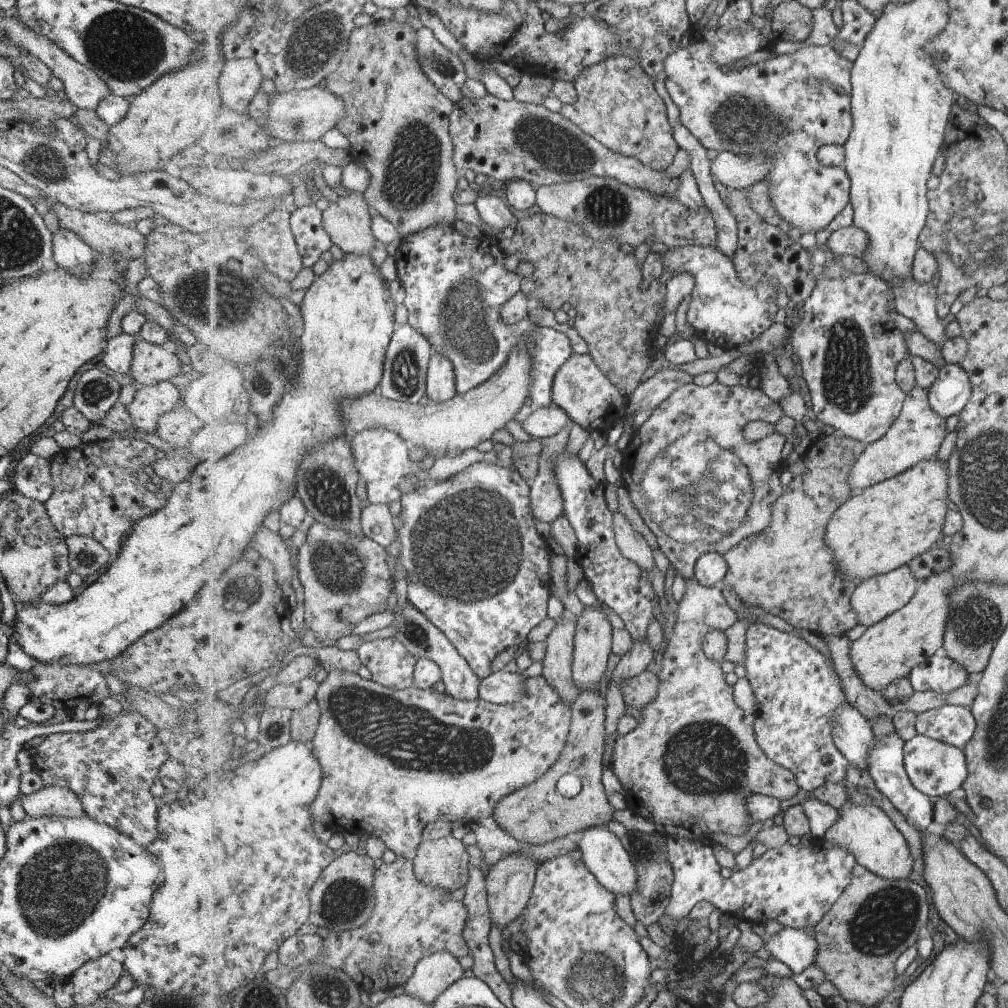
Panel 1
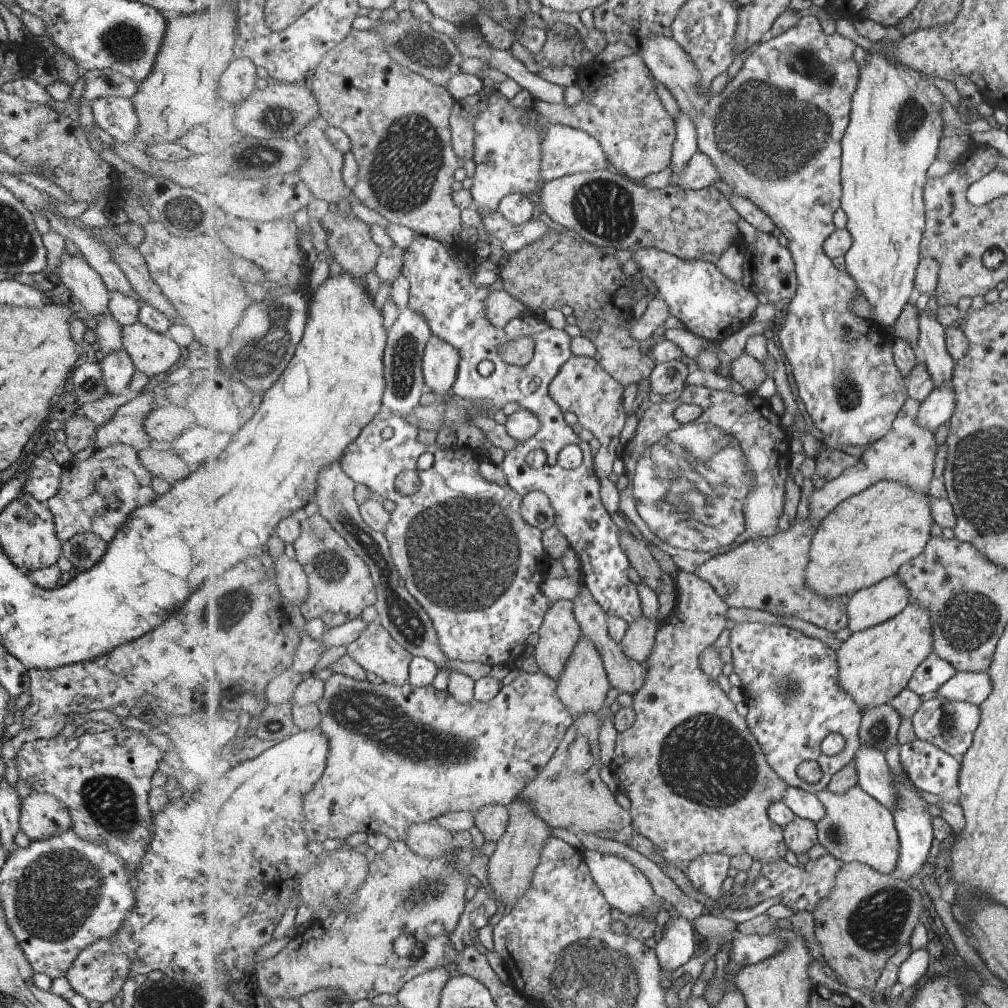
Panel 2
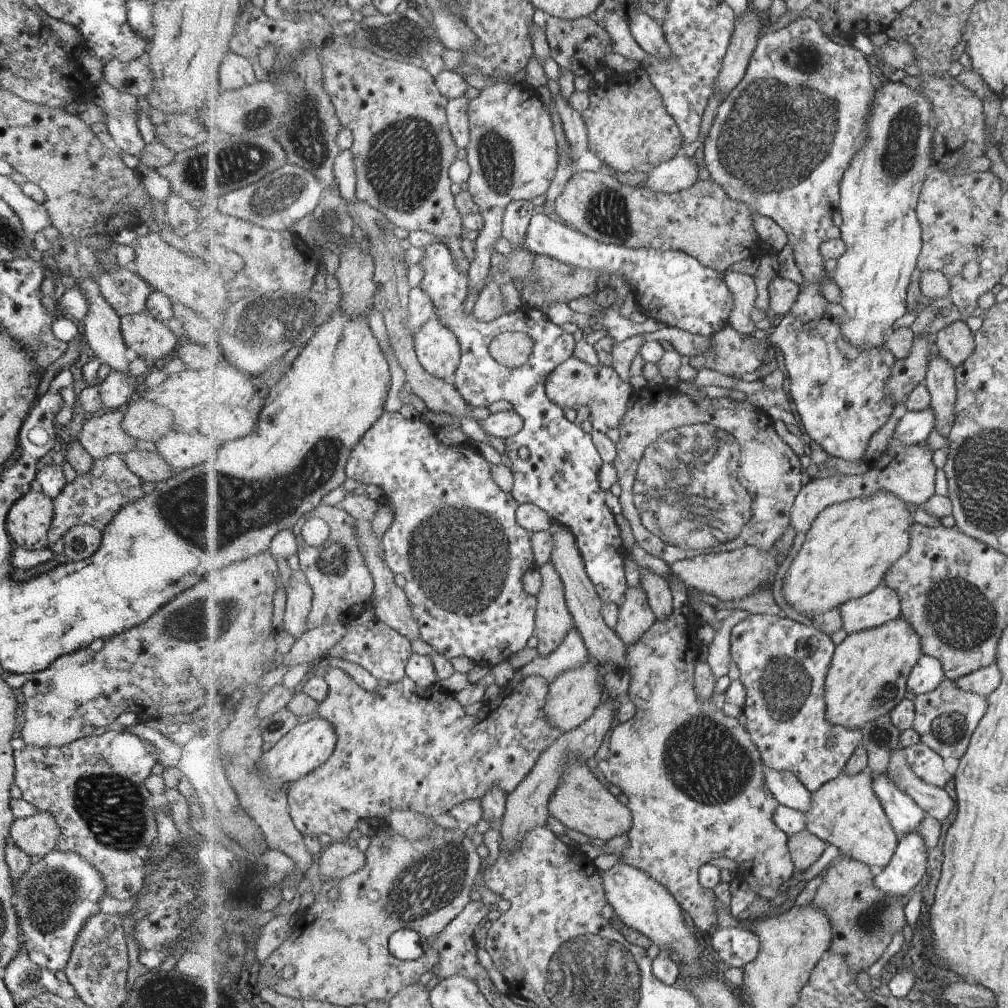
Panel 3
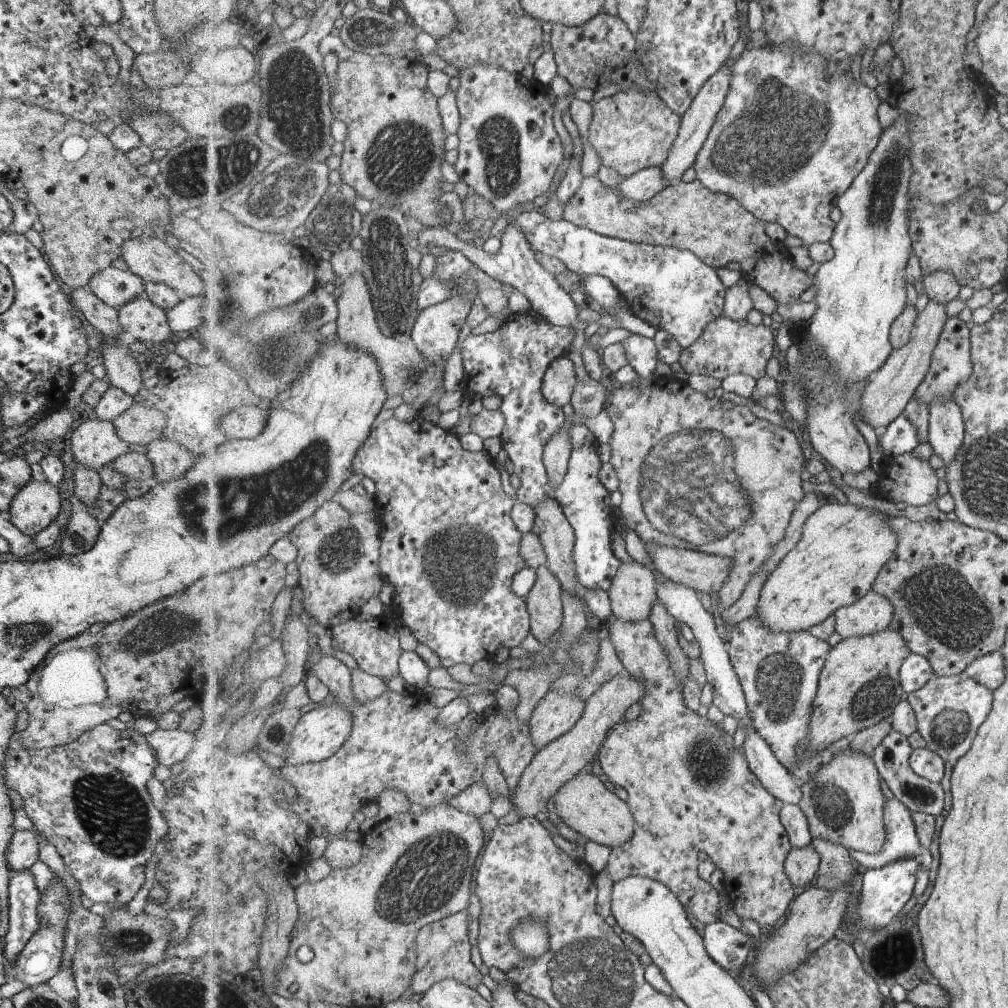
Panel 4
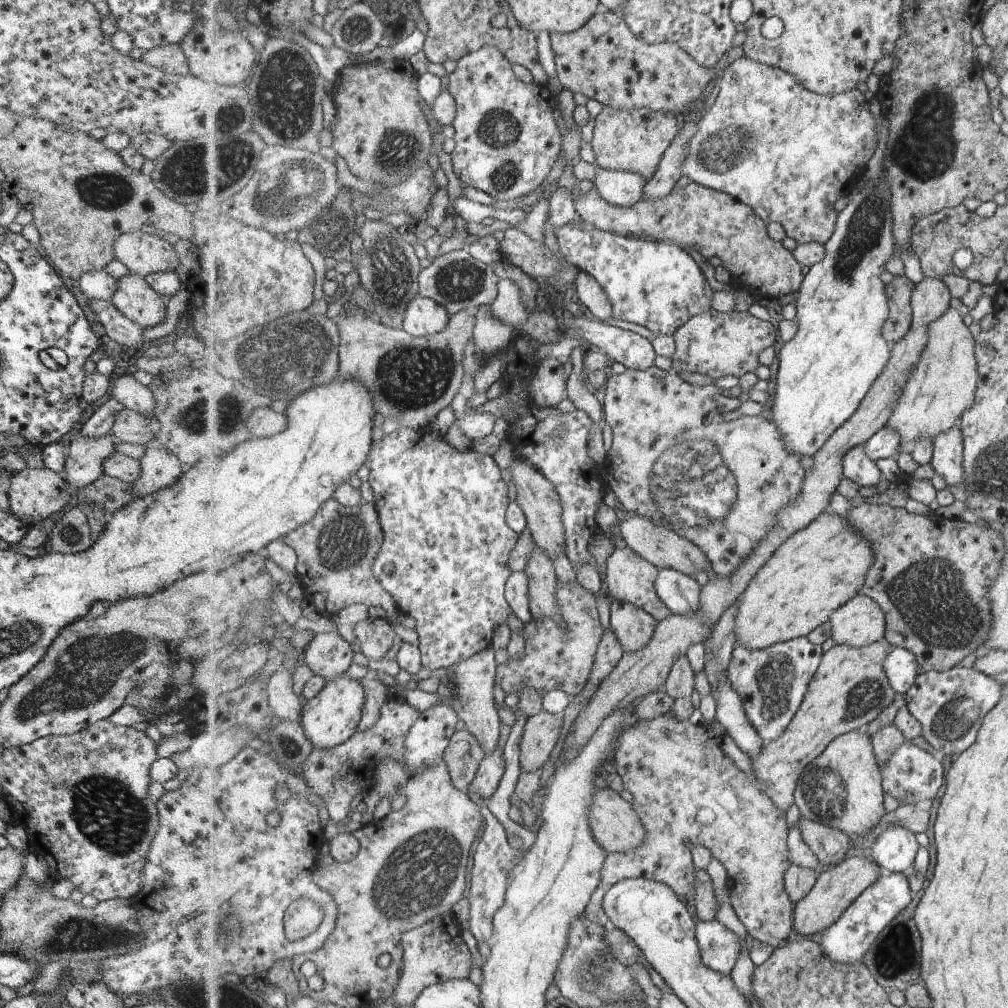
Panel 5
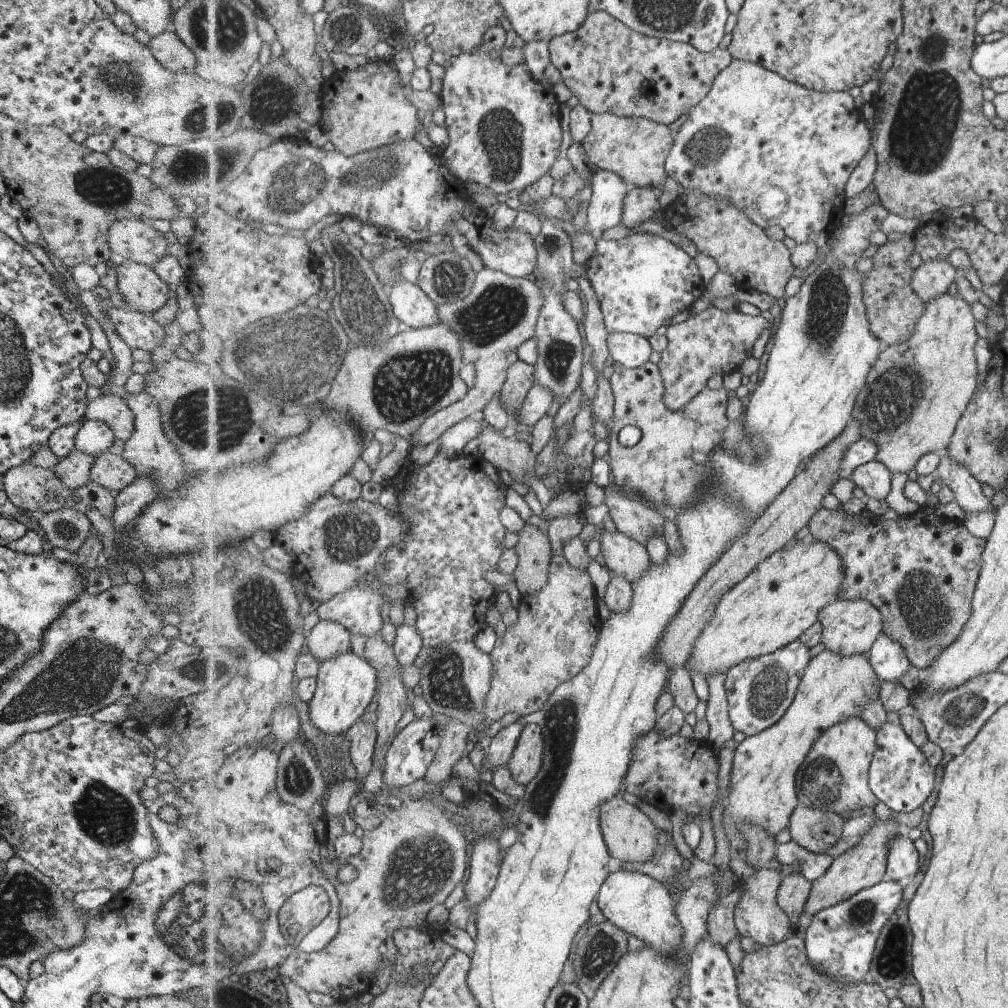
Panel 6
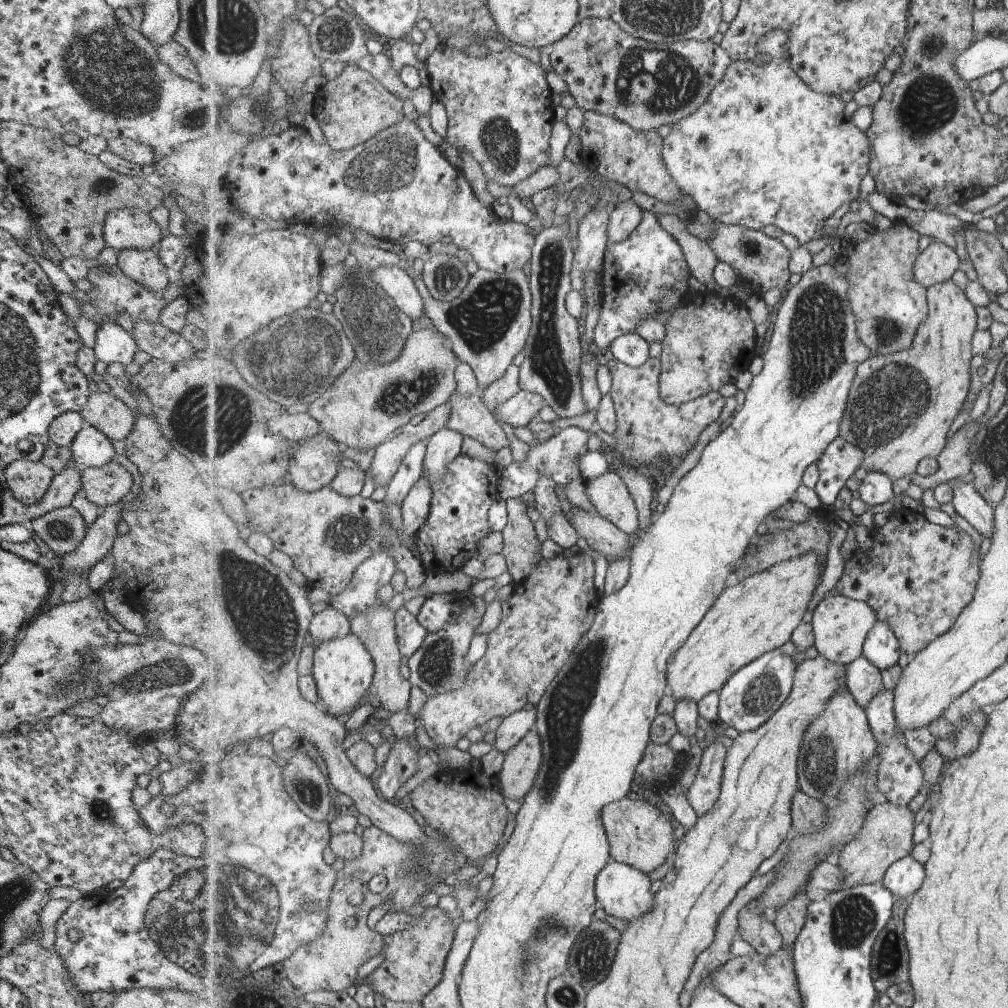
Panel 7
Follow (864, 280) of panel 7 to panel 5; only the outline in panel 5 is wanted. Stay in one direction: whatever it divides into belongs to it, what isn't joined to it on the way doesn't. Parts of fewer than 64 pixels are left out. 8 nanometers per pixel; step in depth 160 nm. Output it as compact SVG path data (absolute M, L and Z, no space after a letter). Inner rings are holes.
M905 275L895 276L886 286L890 297L890 317L885 323L883 332L892 346L903 340L911 328L914 319L912 298L915 287L916 284Z

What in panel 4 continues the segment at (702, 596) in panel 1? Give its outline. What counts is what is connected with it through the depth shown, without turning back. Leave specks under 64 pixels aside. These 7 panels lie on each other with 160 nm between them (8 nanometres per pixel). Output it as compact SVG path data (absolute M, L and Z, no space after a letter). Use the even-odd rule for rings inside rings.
M613 617L605 624L605 631L611 639L619 658L626 668L625 673L641 681L646 686L646 694L642 698L643 712L632 721L624 719L606 738L599 754L601 772L615 786L628 793L628 804L636 820L634 835L627 843L611 850L605 870L613 883L632 877L642 876L655 879L666 884L675 896L699 920L699 865L697 850L713 856L719 854L719 864L733 864L733 850L749 850L747 842L747 824L753 832L751 850L787 850L787 852L769 852L763 854L761 862L755 866L747 866L739 878L735 878L735 898L733 908L739 918L750 918L759 926L772 927L790 912L795 897L795 885L786 873L786 858L792 845L786 826L782 823L782 806L784 802L775 798L750 769L746 752L733 744L733 735L727 734L721 726L701 716L687 704L684 689L678 674L672 668L672 662L663 645L658 641L654 624L650 619L627 623Z

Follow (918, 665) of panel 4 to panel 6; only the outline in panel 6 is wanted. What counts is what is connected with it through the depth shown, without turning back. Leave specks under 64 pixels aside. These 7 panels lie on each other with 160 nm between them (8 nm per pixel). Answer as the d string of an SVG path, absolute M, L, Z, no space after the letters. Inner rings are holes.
M884 632L869 651L869 657L879 680L883 682L901 682L912 664L906 648Z

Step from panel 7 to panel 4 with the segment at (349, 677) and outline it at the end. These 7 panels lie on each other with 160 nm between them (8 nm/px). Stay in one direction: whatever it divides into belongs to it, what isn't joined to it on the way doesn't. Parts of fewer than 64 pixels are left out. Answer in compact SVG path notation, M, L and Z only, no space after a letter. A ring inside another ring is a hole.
M333 702L305 713L297 723L293 736L284 751L285 764L302 765L303 763L323 762L340 752L353 731L353 716L345 705Z

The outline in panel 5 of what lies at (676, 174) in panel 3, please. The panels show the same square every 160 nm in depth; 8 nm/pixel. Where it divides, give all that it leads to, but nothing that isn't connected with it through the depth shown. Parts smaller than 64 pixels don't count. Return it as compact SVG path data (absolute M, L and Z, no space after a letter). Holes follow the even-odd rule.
M603 168L596 171L593 179L592 185L598 188L601 196L616 207L632 207L643 200L645 185L649 182L640 174L631 171L610 171Z

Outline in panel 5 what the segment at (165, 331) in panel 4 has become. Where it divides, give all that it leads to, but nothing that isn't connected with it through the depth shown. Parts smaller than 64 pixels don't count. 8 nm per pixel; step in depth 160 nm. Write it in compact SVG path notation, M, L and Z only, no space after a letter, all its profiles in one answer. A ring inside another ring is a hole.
M123 275L117 280L111 304L145 332L163 322L166 307L159 295L136 275Z

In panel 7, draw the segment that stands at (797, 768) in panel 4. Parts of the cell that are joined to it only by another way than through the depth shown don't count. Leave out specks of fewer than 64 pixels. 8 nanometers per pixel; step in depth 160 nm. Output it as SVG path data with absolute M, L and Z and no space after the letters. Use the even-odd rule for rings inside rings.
M779 649L772 650L760 659L738 670L719 690L721 722L739 733L757 730L765 724L786 702L794 687L795 673L799 662Z

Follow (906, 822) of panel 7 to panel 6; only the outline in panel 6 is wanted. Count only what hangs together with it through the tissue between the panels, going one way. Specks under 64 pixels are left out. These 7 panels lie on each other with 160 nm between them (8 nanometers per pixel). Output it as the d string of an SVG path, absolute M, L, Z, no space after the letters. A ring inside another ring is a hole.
M880 800L873 806L874 826L869 834L851 850L837 857L829 870L819 880L814 882L810 897L804 908L806 913L812 918L822 910L837 906L850 898L853 898L858 892L871 888L881 881L886 880L886 868L890 854L890 842L899 835L901 826L894 820L894 811L888 804Z

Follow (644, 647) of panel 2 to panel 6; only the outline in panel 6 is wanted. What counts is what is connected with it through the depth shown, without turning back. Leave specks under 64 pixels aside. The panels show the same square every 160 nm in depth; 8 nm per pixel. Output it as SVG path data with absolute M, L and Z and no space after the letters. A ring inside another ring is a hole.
M600 531L600 558L613 575L636 584L650 570L652 558L645 545L619 532Z

